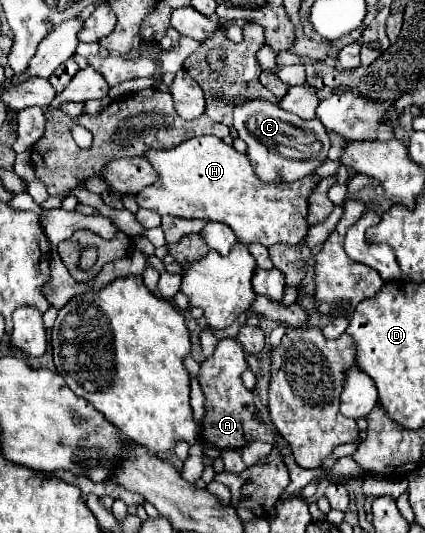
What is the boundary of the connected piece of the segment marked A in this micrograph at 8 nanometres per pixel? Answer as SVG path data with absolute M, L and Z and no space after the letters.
M221 339L215 353L201 363L199 383L205 393L205 419L201 425L201 441L213 445L217 449L241 449L253 439L261 439L267 443L277 443L269 427L255 419L253 407L253 391L247 391L241 383L241 373L247 369L245 351L235 339Z

